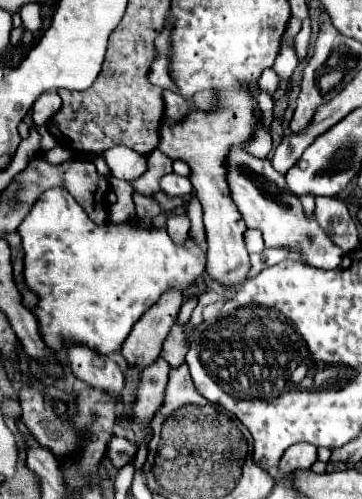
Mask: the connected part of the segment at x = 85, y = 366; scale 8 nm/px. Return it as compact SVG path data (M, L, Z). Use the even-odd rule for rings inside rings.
M84 345L68 347L68 361L70 361L72 373L78 379L90 383L92 387L114 391L116 395L124 387L124 373L118 367L118 363L106 355L96 353L90 347L84 347Z

